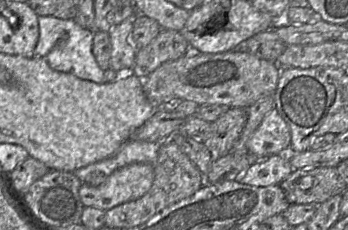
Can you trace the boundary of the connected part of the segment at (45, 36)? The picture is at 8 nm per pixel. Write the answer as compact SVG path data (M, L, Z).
M39 16L39 38L34 56L45 59L55 71L72 74L79 79L97 84L104 83L104 70L96 62L92 53L94 32L84 29L73 20Z

